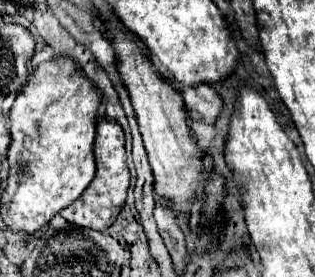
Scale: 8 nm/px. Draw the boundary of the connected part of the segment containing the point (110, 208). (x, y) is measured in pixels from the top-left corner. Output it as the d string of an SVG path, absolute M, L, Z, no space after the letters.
M99 119L99 129L95 137L95 163L97 163L97 175L89 183L89 187L83 191L83 195L65 207L61 215L77 227L89 227L95 231L105 231L113 225L119 211L125 205L127 189L129 189L129 169L127 169L127 157L125 157L125 133L123 127L109 119Z

